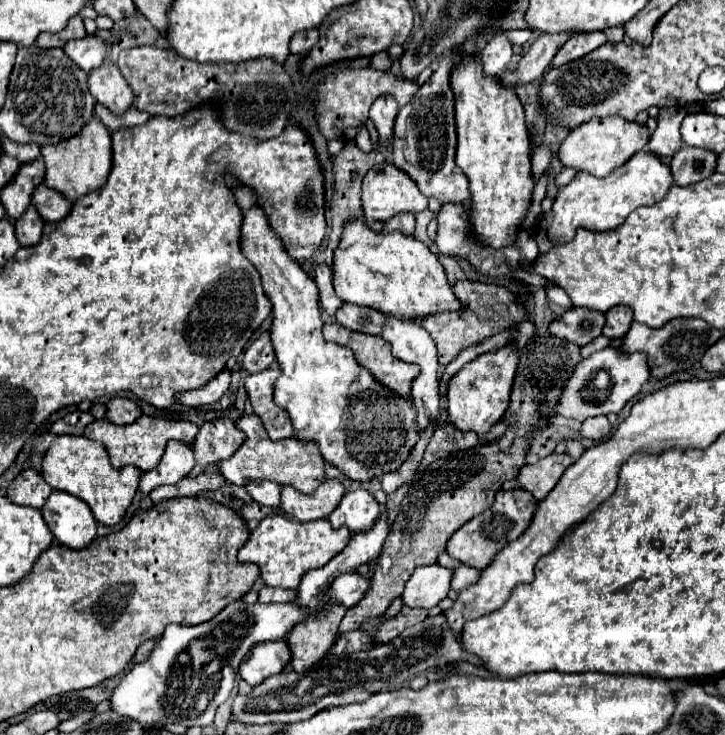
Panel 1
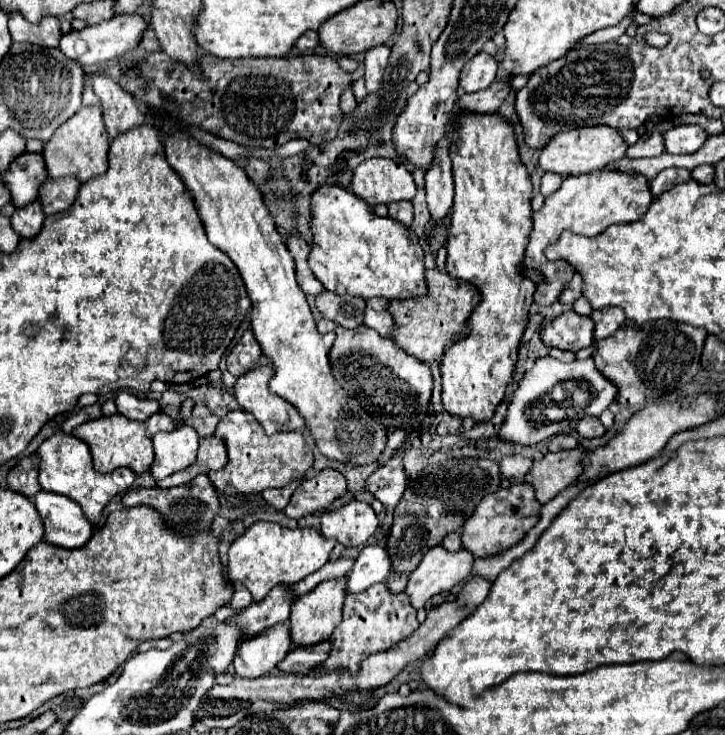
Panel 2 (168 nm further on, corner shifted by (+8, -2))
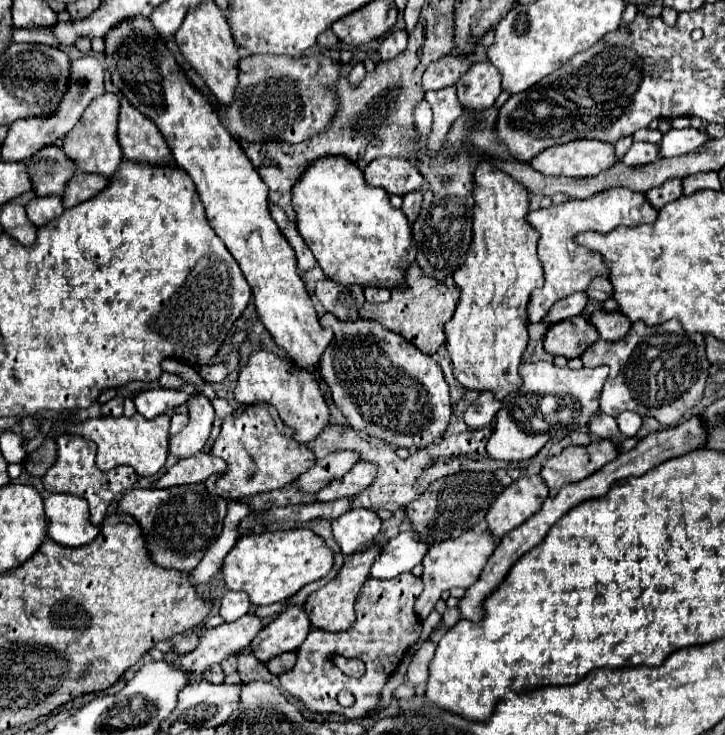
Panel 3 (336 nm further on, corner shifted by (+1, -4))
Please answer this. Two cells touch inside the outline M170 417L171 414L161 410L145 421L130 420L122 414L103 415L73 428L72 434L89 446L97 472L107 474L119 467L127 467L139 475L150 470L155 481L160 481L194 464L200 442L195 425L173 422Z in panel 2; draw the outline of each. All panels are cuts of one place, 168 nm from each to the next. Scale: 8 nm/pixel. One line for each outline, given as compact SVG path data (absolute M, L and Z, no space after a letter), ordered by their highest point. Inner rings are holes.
M158 411L145 421L130 420L122 414L105 416L85 422L73 428L72 434L83 440L89 446L93 467L101 474L113 472L119 467L130 468L135 475L150 470L154 461L153 436L157 433L173 431L177 420L171 420L171 414Z
M177 422L173 431L153 436L154 461L150 473L155 481L179 473L195 463L200 442L195 427Z

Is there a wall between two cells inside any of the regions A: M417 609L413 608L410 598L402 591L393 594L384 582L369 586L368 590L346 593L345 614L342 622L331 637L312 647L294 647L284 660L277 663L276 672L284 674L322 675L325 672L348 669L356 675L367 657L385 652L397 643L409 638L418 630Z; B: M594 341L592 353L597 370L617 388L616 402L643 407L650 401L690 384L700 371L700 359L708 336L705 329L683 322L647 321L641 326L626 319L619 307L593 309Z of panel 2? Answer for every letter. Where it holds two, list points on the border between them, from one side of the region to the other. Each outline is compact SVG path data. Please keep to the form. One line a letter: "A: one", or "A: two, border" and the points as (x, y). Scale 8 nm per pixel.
A: two, border (328, 640), (330, 649), (327, 657), (308, 673)
B: two, border (626, 319), (620, 325), (620, 328), (608, 337), (594, 340)

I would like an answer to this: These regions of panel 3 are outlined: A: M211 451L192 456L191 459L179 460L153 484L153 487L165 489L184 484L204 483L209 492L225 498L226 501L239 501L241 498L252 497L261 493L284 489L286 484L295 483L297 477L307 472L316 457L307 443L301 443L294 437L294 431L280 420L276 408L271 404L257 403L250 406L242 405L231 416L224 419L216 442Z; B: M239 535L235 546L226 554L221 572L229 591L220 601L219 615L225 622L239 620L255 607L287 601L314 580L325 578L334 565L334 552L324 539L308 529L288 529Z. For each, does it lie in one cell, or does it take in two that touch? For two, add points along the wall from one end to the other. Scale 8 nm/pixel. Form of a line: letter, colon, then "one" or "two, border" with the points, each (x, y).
A: two, border (211, 450), (226, 464), (226, 467), (221, 472), (212, 473), (202, 482)
B: two, border (229, 591), (242, 590), (247, 595), (252, 608)

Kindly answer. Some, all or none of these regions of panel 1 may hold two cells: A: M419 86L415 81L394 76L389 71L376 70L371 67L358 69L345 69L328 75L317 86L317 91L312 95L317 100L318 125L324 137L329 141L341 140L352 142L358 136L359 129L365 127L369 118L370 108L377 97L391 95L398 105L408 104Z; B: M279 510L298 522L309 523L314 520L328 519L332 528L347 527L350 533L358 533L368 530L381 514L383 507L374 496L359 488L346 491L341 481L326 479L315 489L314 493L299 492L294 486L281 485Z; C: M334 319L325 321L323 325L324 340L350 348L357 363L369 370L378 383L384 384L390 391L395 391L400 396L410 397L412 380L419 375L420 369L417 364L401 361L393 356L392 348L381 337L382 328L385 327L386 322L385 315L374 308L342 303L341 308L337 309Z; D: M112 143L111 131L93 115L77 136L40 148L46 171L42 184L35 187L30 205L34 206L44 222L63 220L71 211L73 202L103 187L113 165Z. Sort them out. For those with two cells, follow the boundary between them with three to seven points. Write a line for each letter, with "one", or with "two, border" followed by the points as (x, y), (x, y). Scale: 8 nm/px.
A: one
B: two, border (346, 491), (327, 516), (328, 518)
C: two, border (334, 320), (349, 329), (380, 336)
D: two, border (42, 183), (58, 191), (72, 202)

